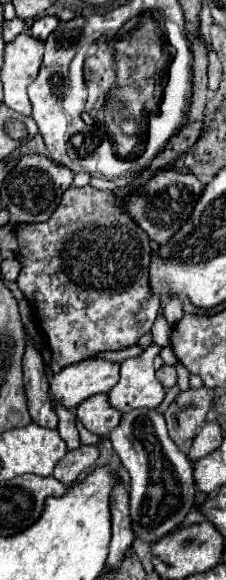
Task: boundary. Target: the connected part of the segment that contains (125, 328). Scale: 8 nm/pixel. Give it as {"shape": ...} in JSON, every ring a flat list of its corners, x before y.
{"shape":[[196,34,194,46,192,46,192,96,188,106,188,118,182,124,182,128,168,140,164,150,152,160,152,164,142,172,142,176,136,180,134,186,120,188,116,192,102,192,92,186,84,188,68,188,60,200,60,206,56,212,40,224,22,224,16,230,18,236,18,260,22,264,22,272,18,276,18,286,28,298,34,316,40,324,40,330,46,334,50,350,52,350,52,372,58,372,58,368,66,368,66,364,78,364,86,358,92,358,98,352,104,350,122,350,128,346,134,346,140,336,150,332,158,310,160,310,160,298,150,294,148,284,148,266,150,266,150,238,146,232,130,220,130,216,120,208,120,200,124,194,130,194,138,186,142,186,146,180,150,180,160,168,172,166,172,162,178,158,178,154,186,152,196,144,198,134,202,134,204,128,204,108,208,102,208,78,206,78,206,48,202,48,202,40,206,40,202,34]]}

